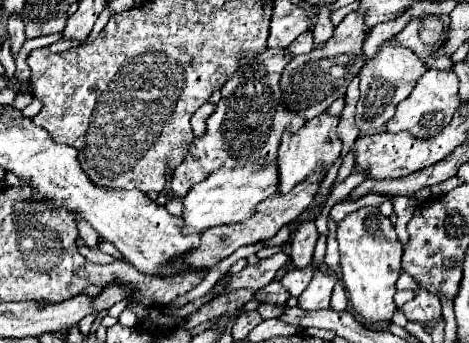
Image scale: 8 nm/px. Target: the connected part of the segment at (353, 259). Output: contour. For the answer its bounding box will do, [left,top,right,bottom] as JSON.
[337,206,403,320]

